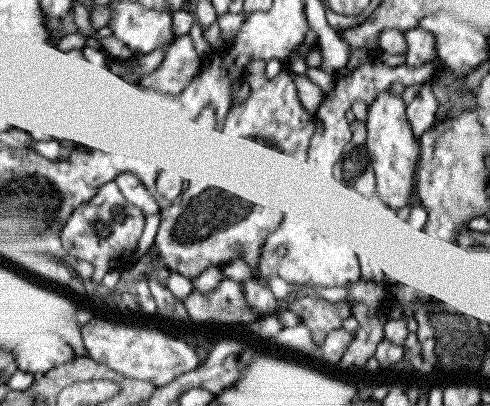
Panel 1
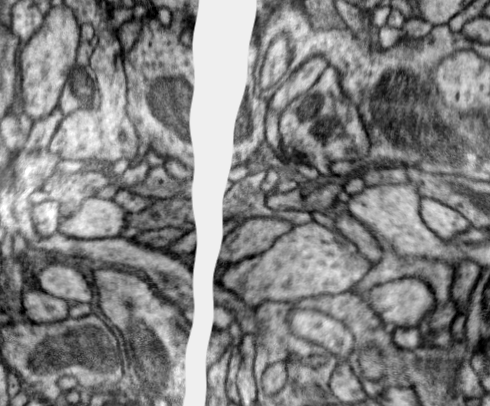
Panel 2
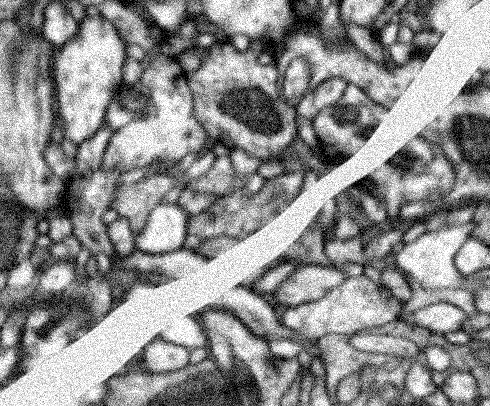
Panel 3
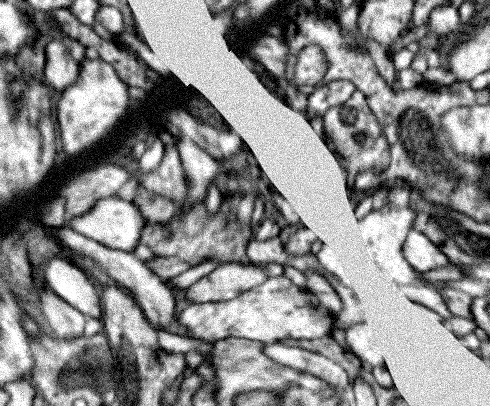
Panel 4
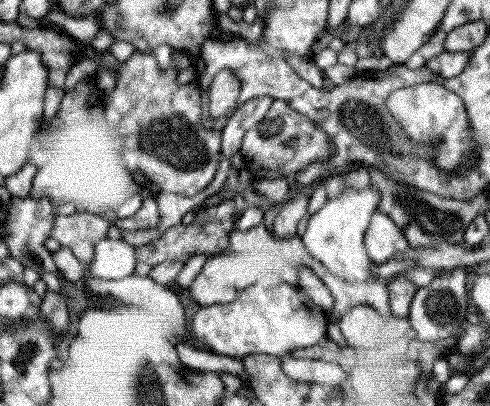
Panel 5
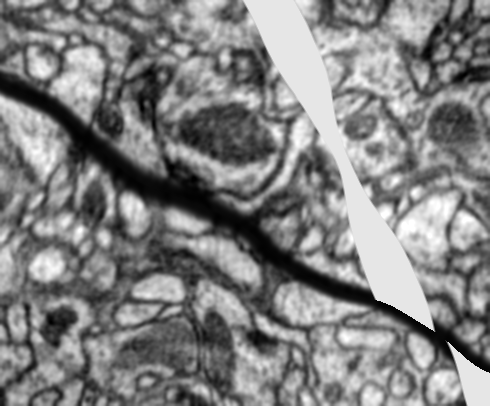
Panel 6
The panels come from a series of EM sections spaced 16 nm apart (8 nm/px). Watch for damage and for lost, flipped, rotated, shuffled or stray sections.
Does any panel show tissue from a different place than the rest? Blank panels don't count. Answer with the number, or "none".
none

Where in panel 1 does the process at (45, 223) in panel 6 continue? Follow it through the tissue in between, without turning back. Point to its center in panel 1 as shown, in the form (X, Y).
(386, 355)

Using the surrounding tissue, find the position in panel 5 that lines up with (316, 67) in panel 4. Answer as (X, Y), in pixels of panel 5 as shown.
(227, 94)

